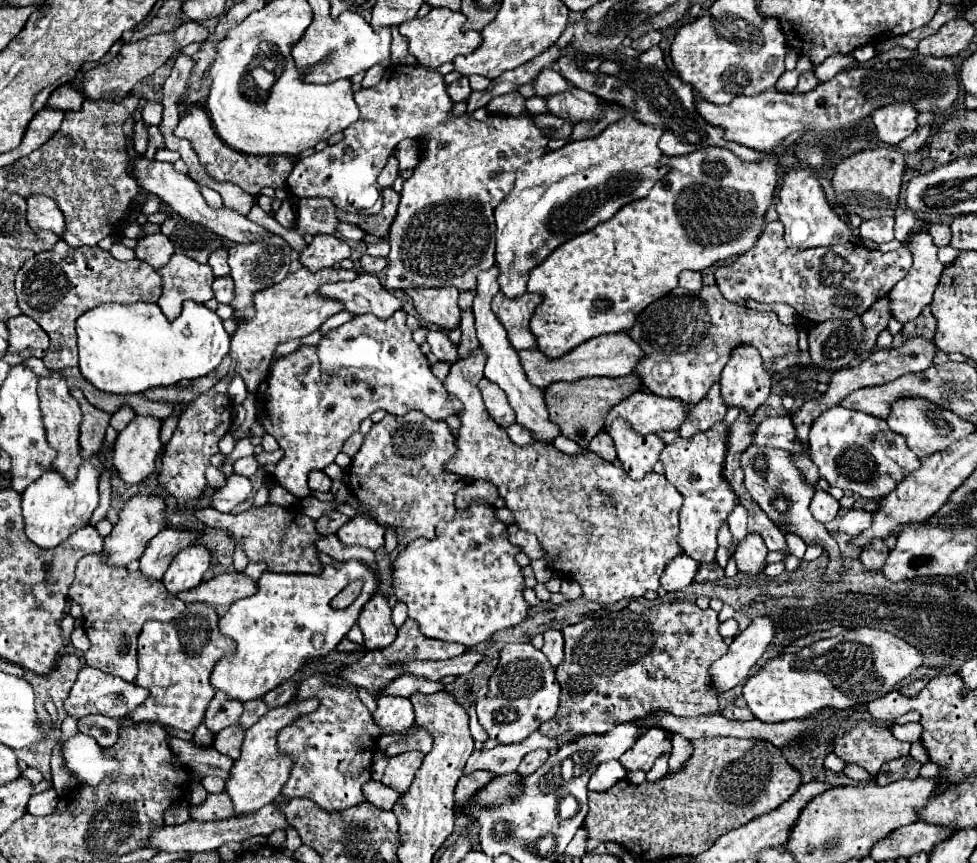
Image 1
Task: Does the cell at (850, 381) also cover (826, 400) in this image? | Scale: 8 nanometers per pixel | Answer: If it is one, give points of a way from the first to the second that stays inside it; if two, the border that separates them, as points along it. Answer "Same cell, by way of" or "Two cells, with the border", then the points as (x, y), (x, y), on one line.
Same cell, by way of (836, 391)

